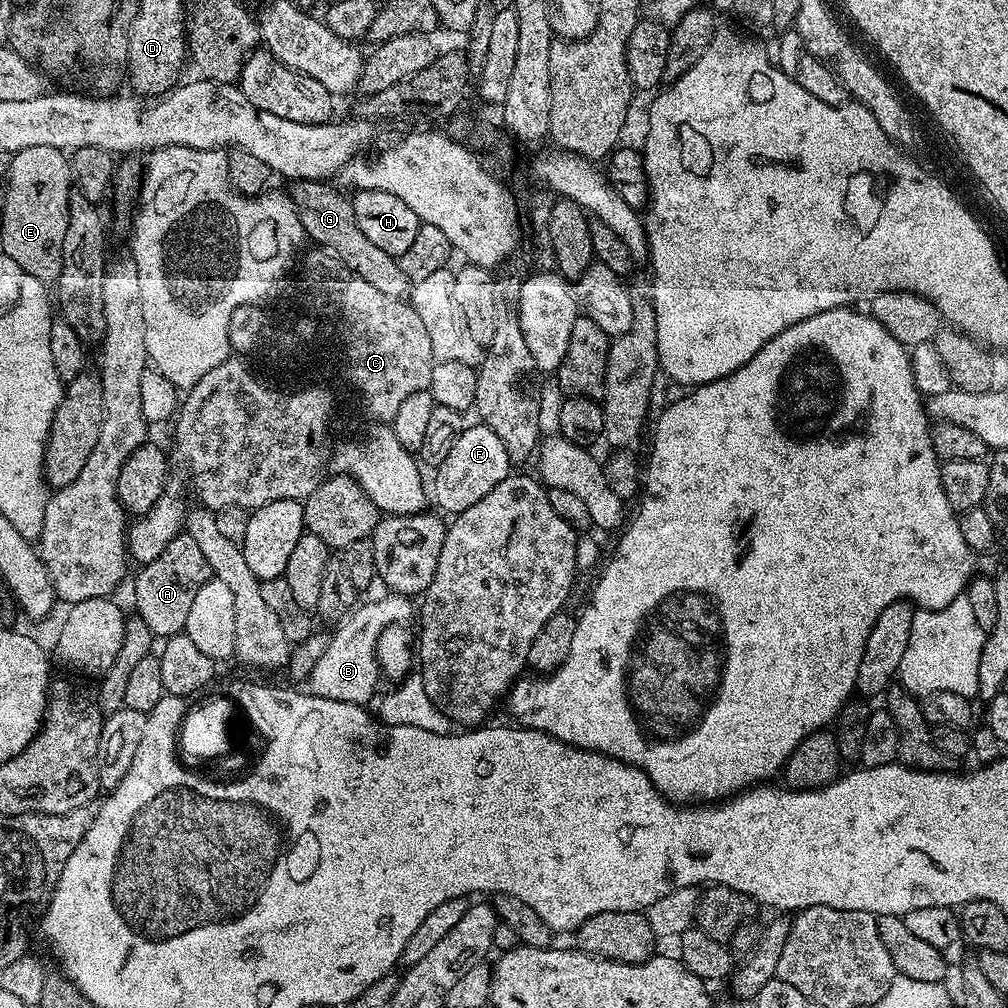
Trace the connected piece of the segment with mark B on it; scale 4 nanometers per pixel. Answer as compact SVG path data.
M395 594L384 596L366 604L359 603L349 616L335 625L336 633L328 636L326 654L314 662L314 670L310 670L306 681L307 691L312 695L361 706L367 705L367 700L371 701L377 695L376 683L382 680L380 664L376 660L378 638L392 624L408 622L414 616L414 604L409 597Z

